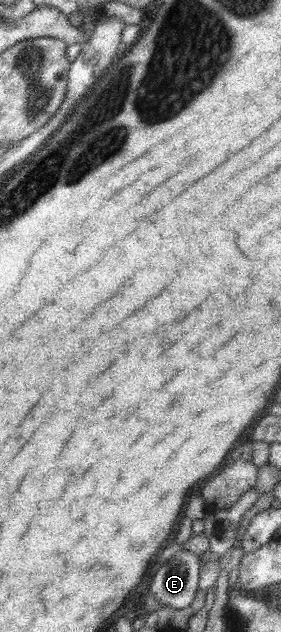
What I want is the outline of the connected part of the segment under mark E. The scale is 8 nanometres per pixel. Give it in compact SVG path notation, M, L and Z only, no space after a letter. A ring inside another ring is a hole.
M178 551L155 572L150 593L161 606L186 608L198 592L200 573L200 557L190 551Z

